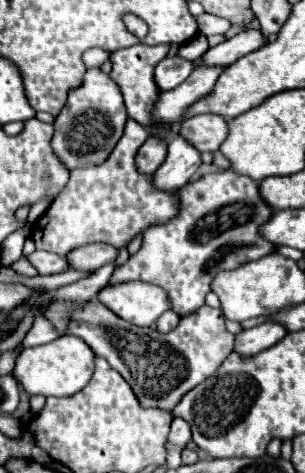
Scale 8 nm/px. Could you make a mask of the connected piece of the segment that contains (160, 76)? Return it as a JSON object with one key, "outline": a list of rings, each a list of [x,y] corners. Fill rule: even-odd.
{"outline":[[[166,57],[156,65],[154,71],[154,79],[160,91],[168,91],[174,89],[176,85],[180,85],[190,73],[192,73],[192,61],[180,59],[180,57]]]}

